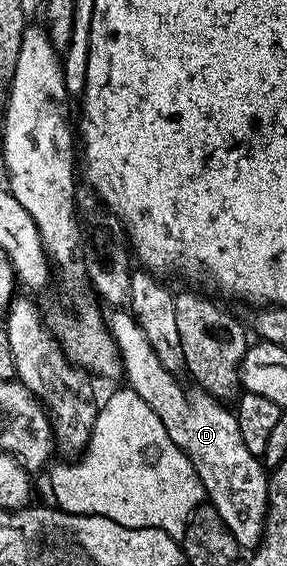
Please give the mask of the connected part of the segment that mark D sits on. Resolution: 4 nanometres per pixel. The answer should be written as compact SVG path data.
M116 309L111 312L112 320L108 319L106 326L111 332L112 338L116 340L116 347L120 351L120 362L122 364L122 375L127 386L132 388L154 413L158 413L158 421L166 425L166 433L170 433L170 441L182 449L182 453L194 465L198 473L200 483L204 487L207 502L226 521L226 529L234 533L234 541L241 549L255 549L264 540L264 520L268 518L268 477L263 462L257 456L242 445L242 433L238 429L235 410L228 411L221 400L215 399L207 391L192 389L187 391L182 384L176 380L177 376L173 372L167 371L158 361L154 349L150 349L150 341L146 341L146 333L136 326L135 318L127 310Z

